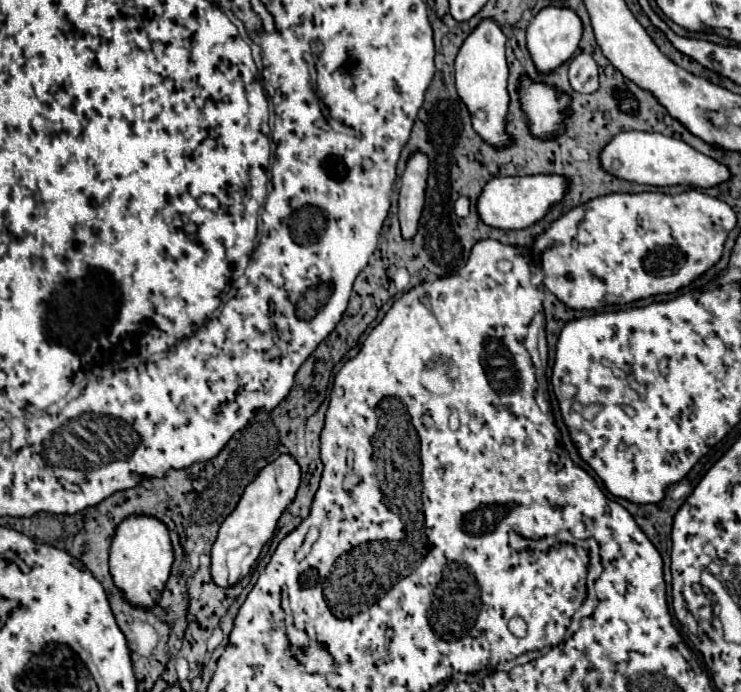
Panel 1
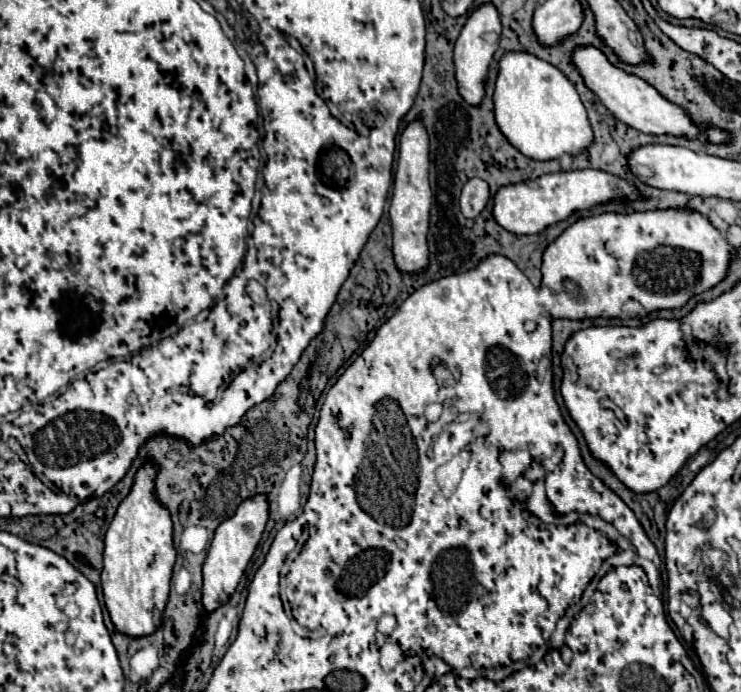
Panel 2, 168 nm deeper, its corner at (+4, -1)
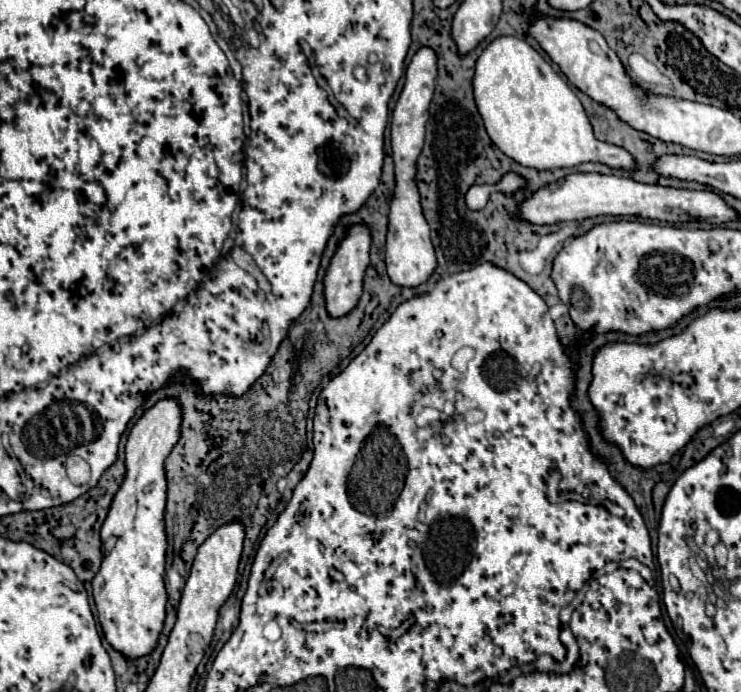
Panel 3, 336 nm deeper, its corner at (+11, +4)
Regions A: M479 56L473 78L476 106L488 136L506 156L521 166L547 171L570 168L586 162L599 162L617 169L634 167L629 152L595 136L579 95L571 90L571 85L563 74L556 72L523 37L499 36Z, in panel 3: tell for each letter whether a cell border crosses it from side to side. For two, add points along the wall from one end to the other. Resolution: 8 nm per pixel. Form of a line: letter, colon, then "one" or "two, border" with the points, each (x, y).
A: one

